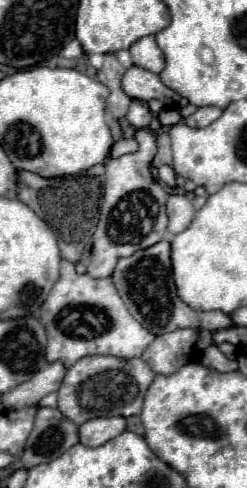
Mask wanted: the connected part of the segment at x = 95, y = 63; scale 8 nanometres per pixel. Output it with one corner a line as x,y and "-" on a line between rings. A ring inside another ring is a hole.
84,52
77,58
81,58
81,56
85,56
87,58
87,62
89,62
89,68
87,68
87,72
90,75
97,74
101,68
103,68
103,64
105,64
105,56
107,54
96,54
93,56
87,56

